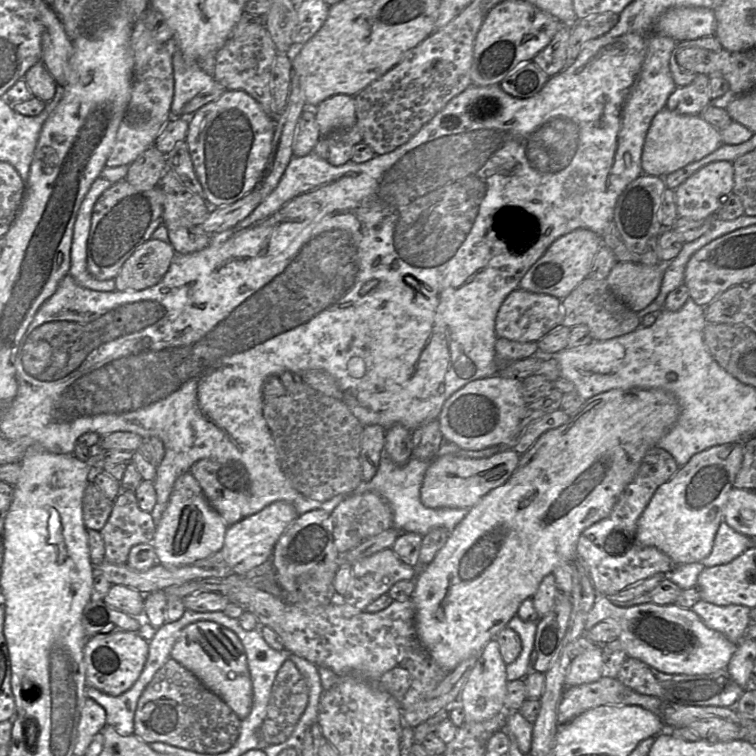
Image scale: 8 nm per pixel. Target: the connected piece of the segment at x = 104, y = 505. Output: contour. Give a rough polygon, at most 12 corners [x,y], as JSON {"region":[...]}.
{"region":[[91,480],[83,497],[87,530],[101,531],[114,501]]}

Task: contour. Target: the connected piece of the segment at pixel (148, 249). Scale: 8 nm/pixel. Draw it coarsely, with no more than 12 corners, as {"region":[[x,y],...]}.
{"region":[[149,239],[115,277],[118,291],[157,284],[175,256],[170,242]]}

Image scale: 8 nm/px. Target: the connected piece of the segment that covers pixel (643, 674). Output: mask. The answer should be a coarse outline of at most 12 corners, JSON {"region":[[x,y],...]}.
{"region":[[632,657],[616,678],[685,706],[732,707],[746,691],[727,668],[668,674]]}

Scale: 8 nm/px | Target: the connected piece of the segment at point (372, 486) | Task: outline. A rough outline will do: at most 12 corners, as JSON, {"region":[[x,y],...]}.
{"region":[[383,452],[375,476],[353,493],[376,492],[394,528],[424,537],[451,532],[470,509],[432,509],[420,490],[430,461],[398,465]]}

